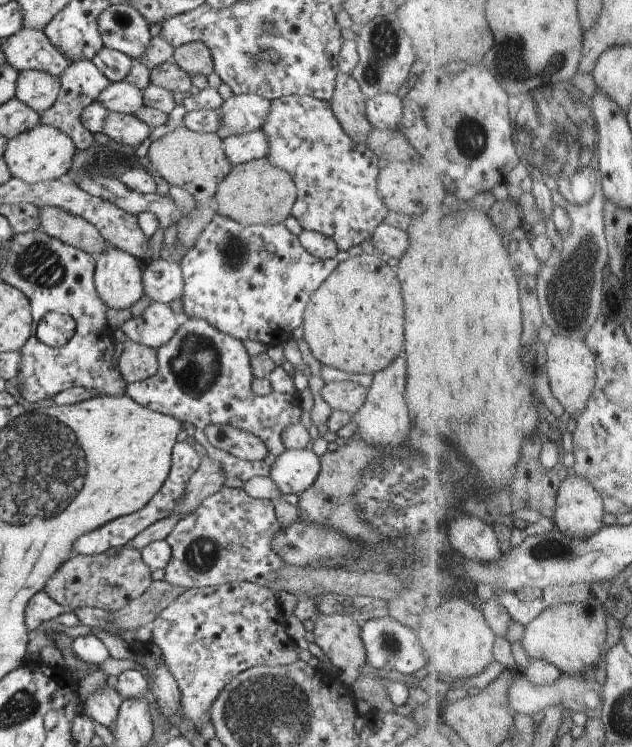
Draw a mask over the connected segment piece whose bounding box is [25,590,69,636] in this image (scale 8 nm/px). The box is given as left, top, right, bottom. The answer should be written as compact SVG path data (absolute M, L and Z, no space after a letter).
M42 590L31 598L25 611L25 625L32 636L42 622L50 623L51 620L58 620L60 615L69 612L69 608L60 606L46 591Z

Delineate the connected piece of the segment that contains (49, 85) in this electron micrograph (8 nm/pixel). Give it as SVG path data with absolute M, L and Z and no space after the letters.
M28 69L19 72L15 86L15 98L41 115L54 104L59 90L59 77L44 71Z

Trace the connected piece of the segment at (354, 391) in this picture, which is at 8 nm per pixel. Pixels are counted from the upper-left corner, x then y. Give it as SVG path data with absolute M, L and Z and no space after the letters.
M349 380L330 382L321 389L322 398L332 410L349 412L351 415L362 408L367 392L368 388Z

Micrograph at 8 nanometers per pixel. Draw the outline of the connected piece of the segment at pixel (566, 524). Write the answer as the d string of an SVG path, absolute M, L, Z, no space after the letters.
M573 472L563 484L554 523L577 539L592 538L606 528L605 495L587 478Z

